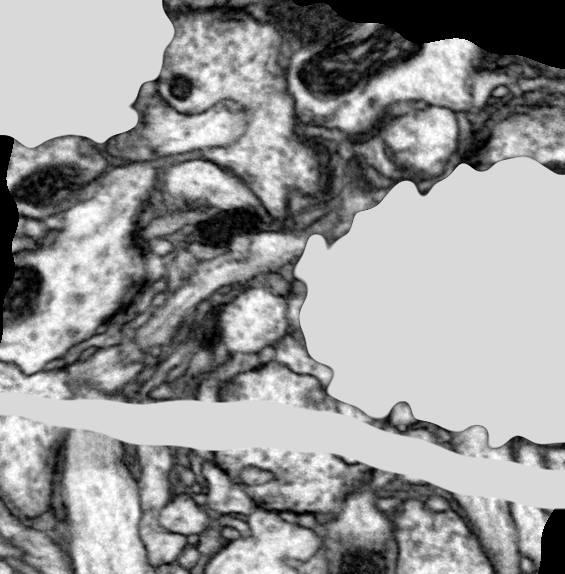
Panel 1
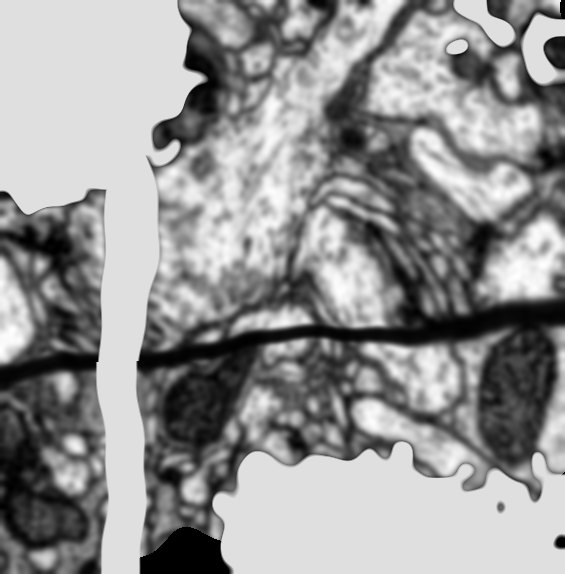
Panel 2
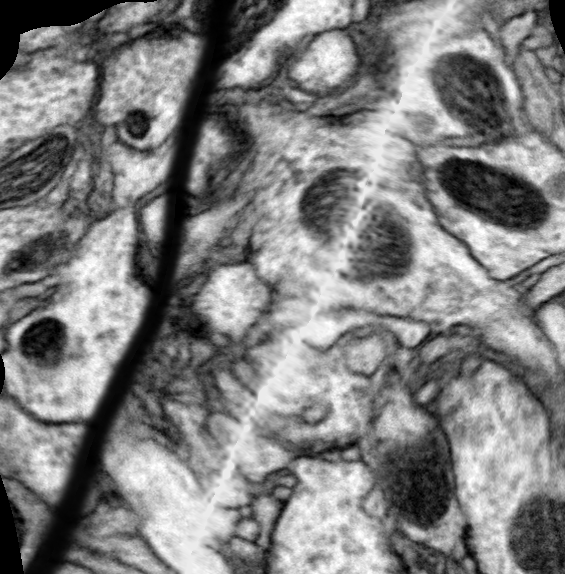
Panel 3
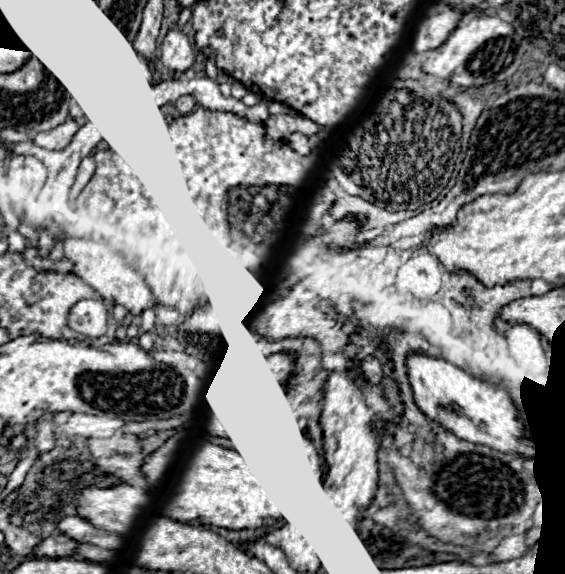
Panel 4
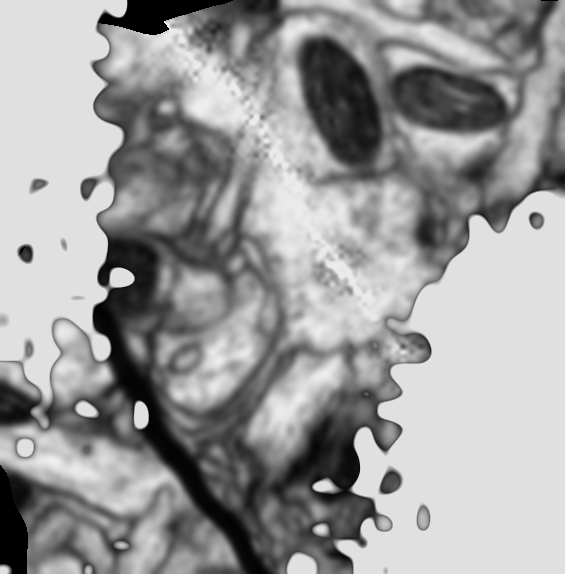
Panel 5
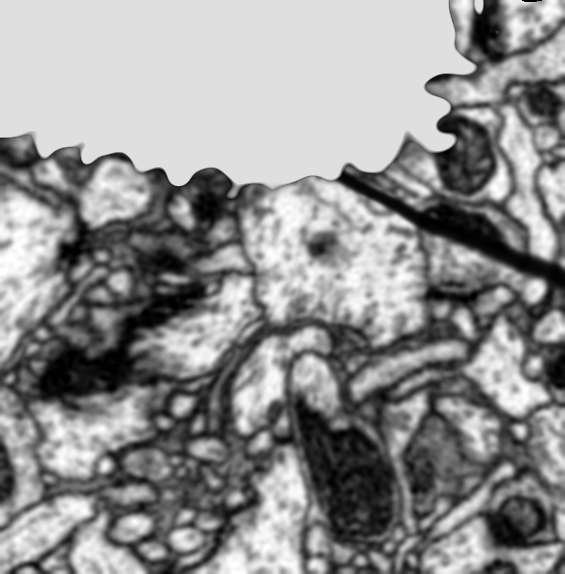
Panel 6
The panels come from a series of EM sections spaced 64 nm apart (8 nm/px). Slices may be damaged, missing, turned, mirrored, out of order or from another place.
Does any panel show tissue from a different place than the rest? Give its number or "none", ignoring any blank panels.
4

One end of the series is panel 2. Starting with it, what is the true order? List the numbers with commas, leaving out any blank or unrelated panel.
2, 6, 5, 3, 1

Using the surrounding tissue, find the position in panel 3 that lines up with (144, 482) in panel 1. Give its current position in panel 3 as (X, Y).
(186, 443)

